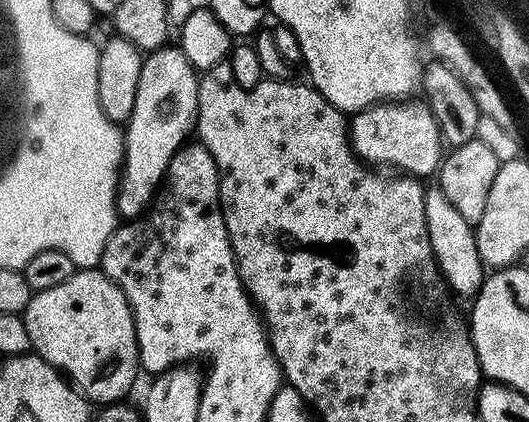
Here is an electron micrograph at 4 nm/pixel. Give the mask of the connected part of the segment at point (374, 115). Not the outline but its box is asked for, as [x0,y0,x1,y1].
[349,102,444,178]

